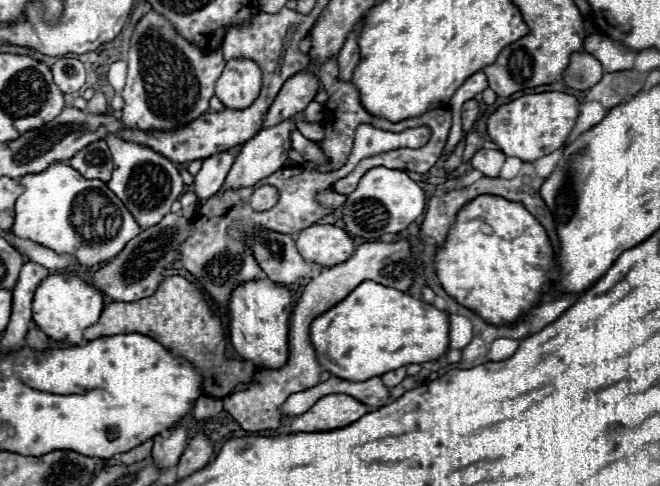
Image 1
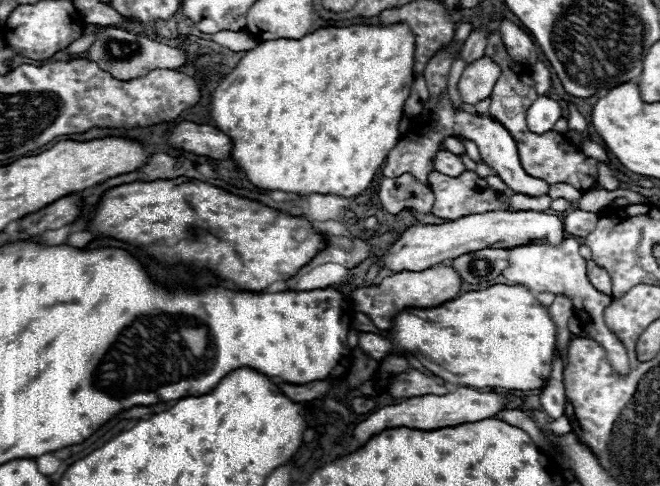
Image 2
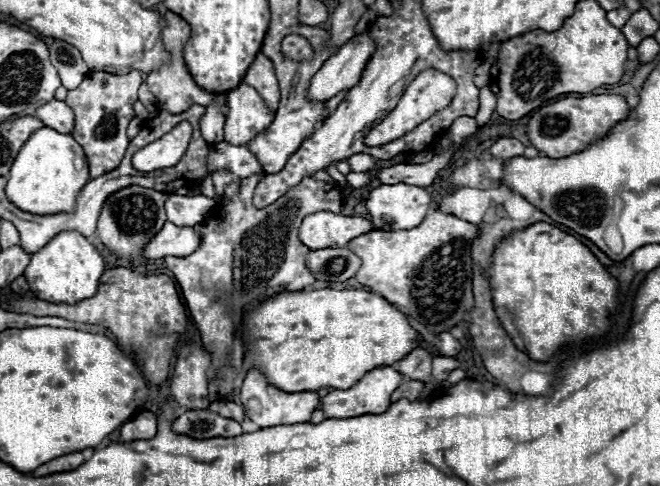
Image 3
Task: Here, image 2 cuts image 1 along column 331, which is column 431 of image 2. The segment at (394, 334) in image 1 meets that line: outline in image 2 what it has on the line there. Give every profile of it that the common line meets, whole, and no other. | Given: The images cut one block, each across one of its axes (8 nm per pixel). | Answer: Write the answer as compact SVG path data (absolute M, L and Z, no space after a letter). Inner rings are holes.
M496 284L486 290L466 292L454 300L444 302L436 308L406 308L394 318L394 330L388 338L372 332L362 332L358 346L372 356L382 360L392 350L412 352L434 376L450 384L466 384L472 388L506 388L506 390L536 390L544 386L552 370L552 358L556 348L556 324L552 322L548 308L542 306L534 292L522 284Z

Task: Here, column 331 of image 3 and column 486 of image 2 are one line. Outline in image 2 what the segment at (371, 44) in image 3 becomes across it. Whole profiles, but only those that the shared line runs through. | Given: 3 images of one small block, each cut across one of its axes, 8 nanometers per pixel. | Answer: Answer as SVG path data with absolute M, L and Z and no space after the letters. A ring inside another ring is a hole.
M486 56L468 64L458 82L458 92L462 102L474 106L480 100L488 98L492 94L498 76L500 76L500 66Z

